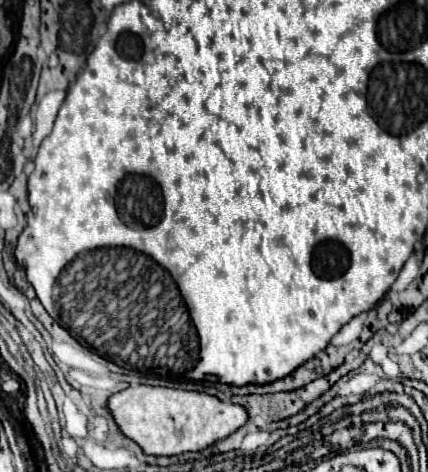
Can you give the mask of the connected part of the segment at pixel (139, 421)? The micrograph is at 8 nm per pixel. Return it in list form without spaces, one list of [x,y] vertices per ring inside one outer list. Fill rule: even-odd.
[[[130,385],[110,397],[110,411],[124,435],[136,441],[148,455],[180,455],[200,451],[218,439],[226,439],[248,421],[248,411],[238,403],[224,403],[214,395],[152,385]]]

